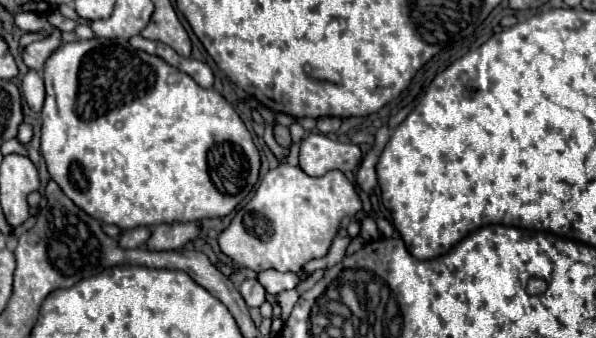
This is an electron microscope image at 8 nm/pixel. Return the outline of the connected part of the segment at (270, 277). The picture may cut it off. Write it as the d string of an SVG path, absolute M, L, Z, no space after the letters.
M262 270L262 272L258 272L258 282L266 288L266 292L276 296L282 290L292 290L298 284L298 276L282 274L278 270Z

